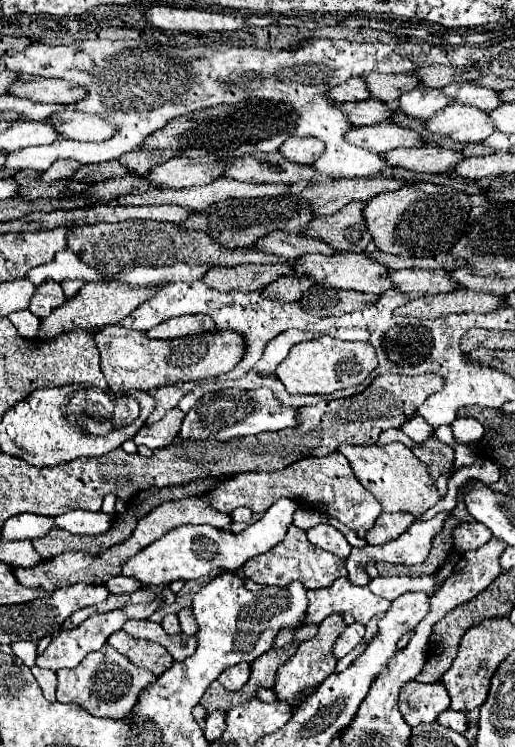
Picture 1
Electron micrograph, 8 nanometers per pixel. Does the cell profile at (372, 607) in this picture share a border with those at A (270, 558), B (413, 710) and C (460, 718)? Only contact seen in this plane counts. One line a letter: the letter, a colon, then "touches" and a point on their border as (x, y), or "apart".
A: touches (327, 586)
B: apart
C: apart

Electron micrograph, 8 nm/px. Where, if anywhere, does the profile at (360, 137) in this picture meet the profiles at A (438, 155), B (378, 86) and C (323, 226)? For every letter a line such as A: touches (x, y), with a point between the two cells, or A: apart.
A: touches (403, 146)
B: apart
C: apart

